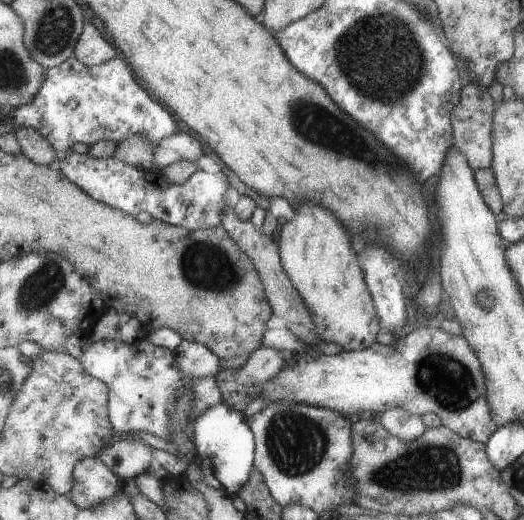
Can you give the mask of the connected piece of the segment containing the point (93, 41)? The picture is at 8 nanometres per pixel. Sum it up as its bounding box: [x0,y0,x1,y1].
[74,23,116,67]

